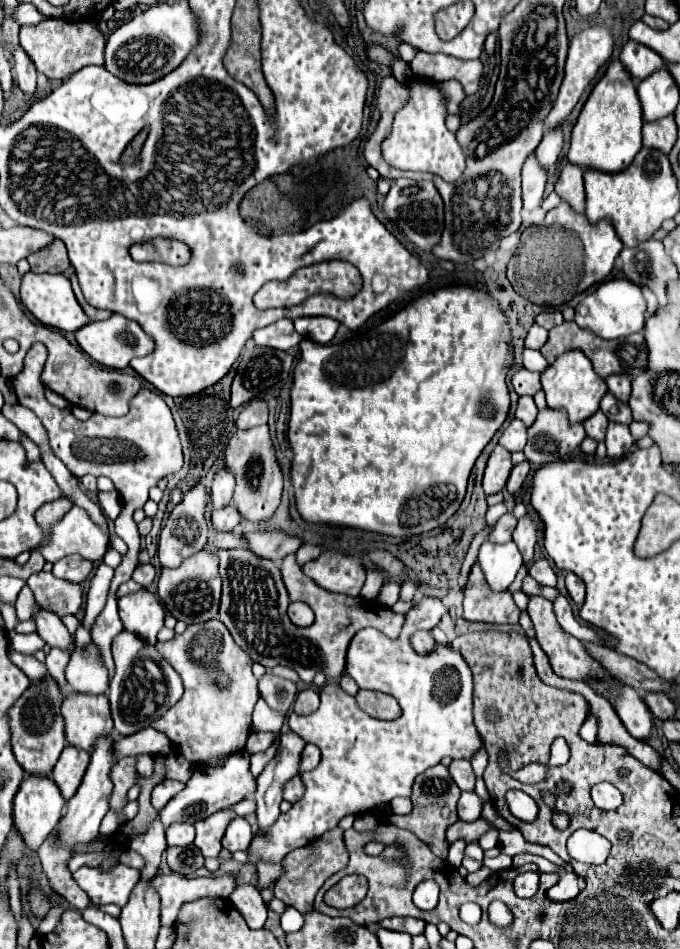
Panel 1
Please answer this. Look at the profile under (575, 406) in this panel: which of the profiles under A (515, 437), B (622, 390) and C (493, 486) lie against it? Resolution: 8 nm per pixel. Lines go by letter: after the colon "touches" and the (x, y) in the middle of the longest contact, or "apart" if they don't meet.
A: apart
B: touches (606, 384)
C: apart

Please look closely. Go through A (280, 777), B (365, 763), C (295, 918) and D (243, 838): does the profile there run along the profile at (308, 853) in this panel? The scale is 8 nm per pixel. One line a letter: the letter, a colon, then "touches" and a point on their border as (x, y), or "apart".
A: apart
B: touches (309, 842)
C: touches (296, 909)
D: apart

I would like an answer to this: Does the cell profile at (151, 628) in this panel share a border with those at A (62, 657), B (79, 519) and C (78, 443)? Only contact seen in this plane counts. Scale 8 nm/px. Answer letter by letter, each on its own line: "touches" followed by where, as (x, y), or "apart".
A: apart
B: apart
C: touches (119, 614)

